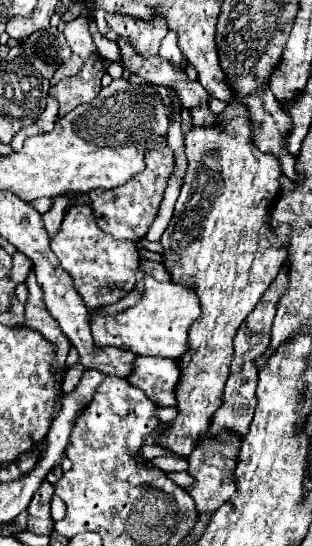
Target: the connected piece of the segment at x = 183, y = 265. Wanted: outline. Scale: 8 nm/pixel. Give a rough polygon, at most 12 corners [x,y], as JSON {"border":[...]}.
{"border":[[228,106],[184,136],[162,264],[196,290],[158,444],[188,456],[284,264],[280,162]]}

